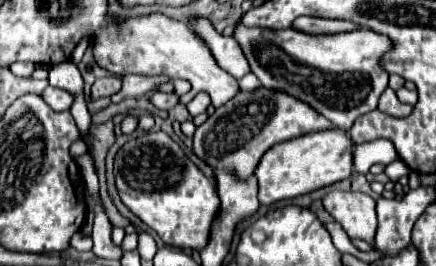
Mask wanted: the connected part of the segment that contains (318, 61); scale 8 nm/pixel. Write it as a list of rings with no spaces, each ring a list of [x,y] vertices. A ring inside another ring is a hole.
[[[237,23],[233,37],[241,45],[251,71],[263,87],[283,91],[311,105],[343,131],[349,131],[357,117],[377,109],[379,95],[387,87],[389,75],[379,65],[379,59],[391,49],[391,41],[385,35],[367,29],[339,35],[307,35],[295,27],[287,27],[267,29],[267,35],[263,35],[261,27]]]

